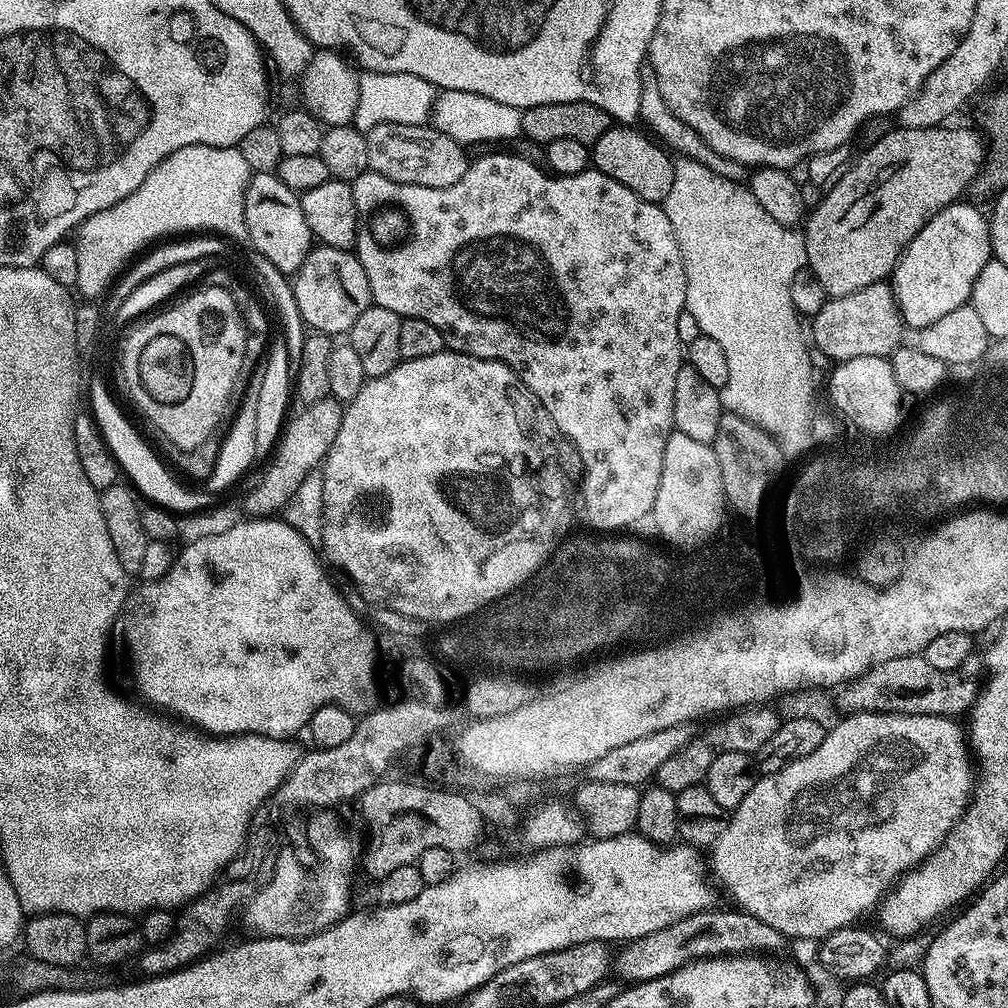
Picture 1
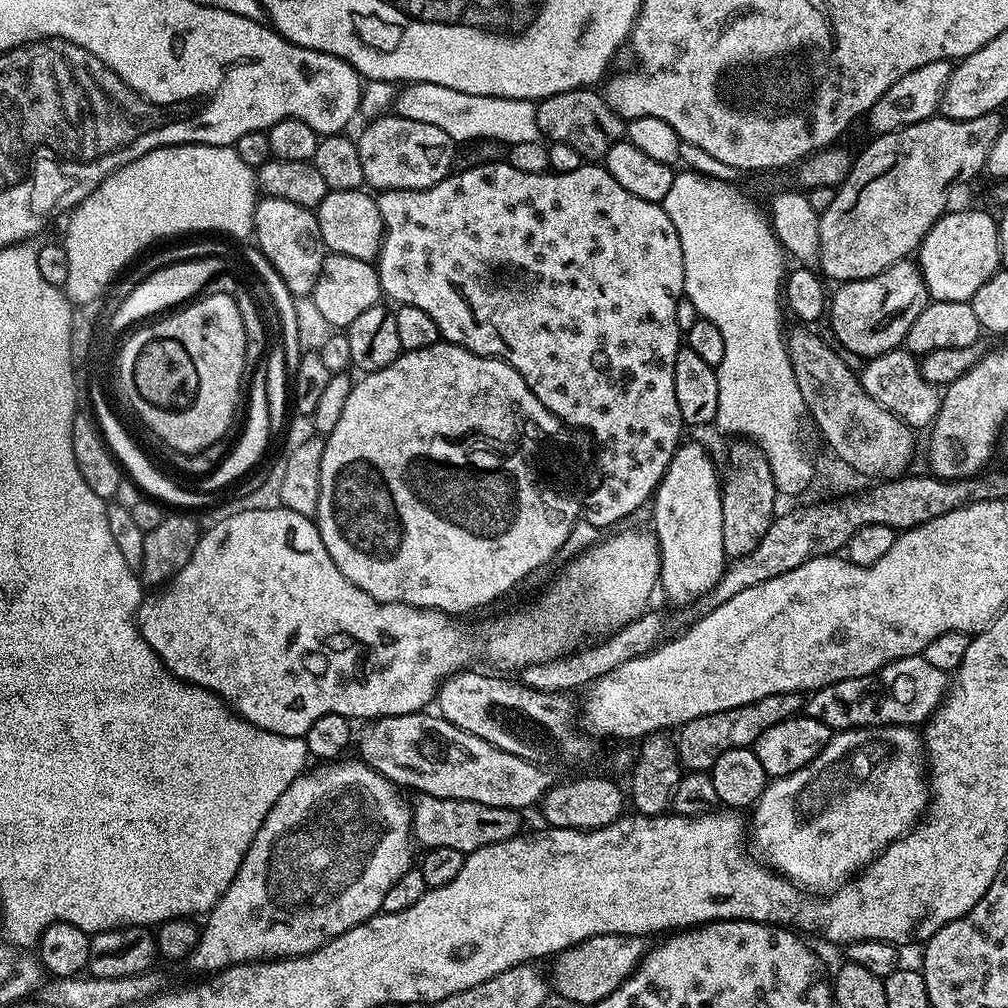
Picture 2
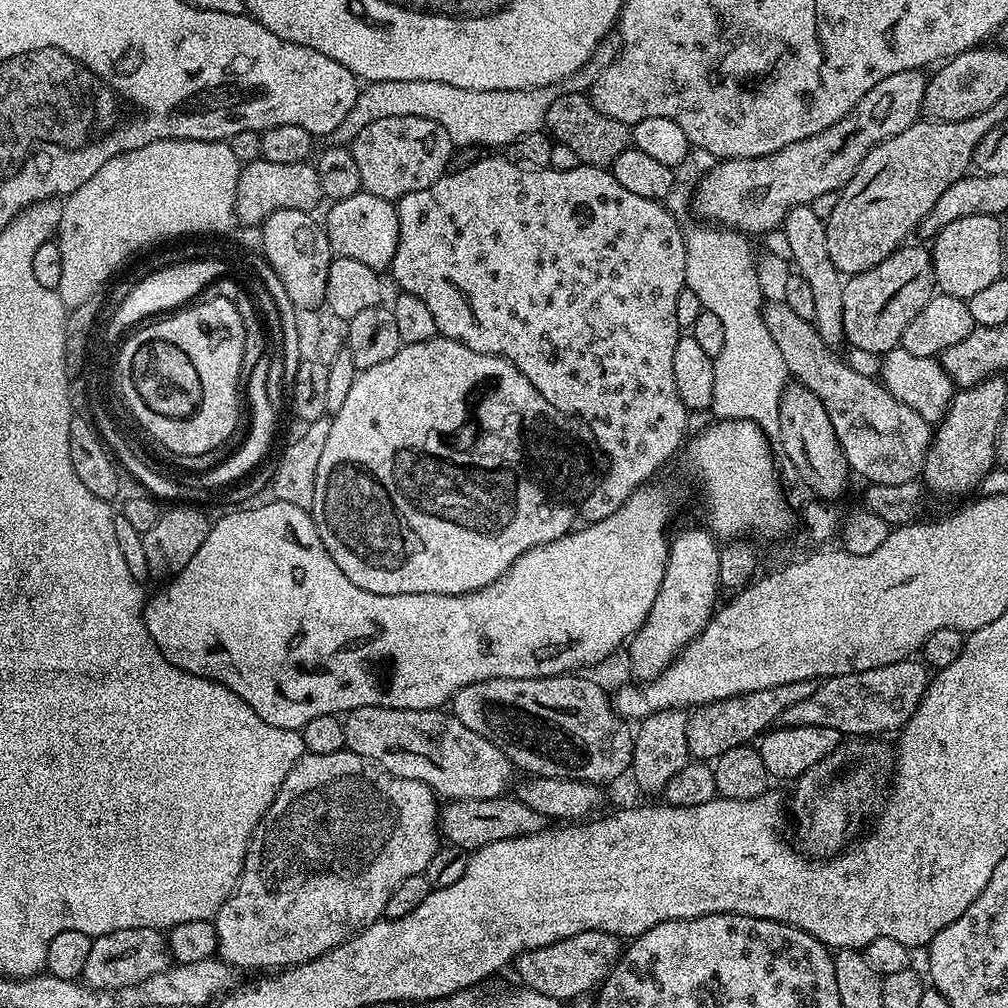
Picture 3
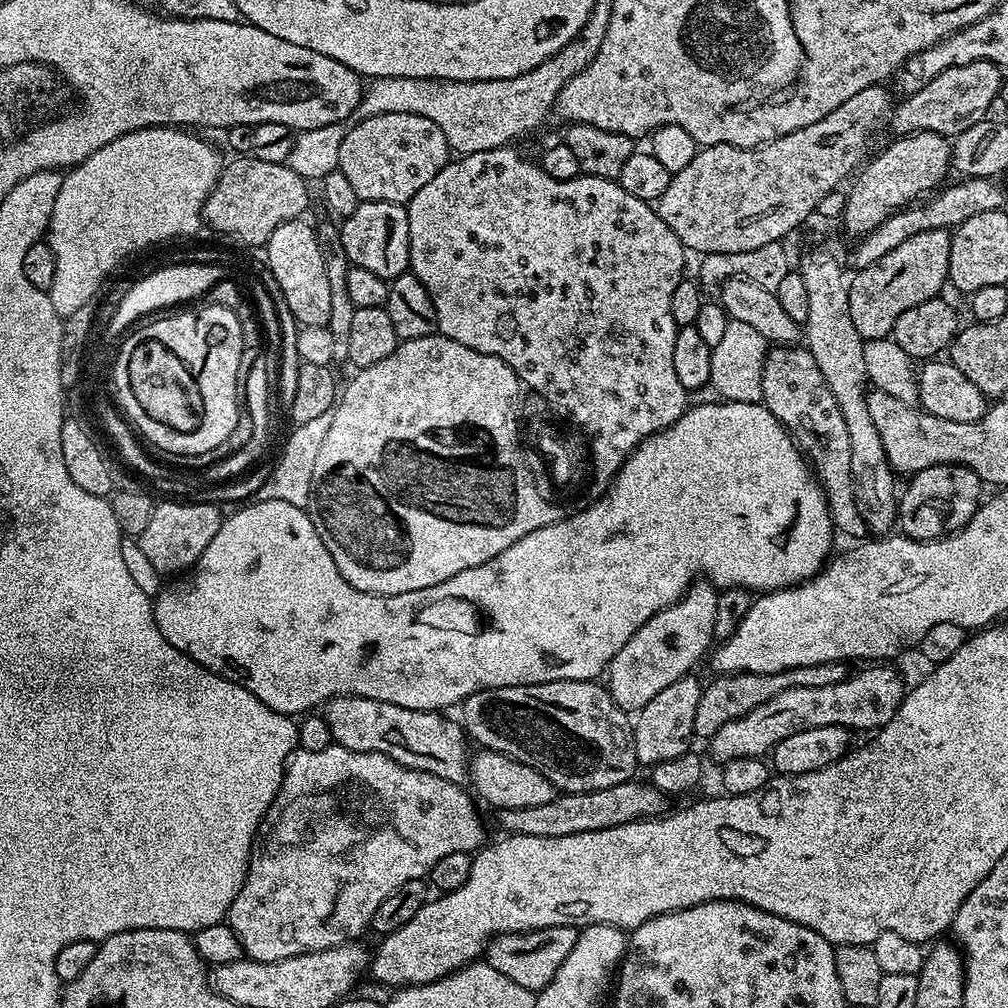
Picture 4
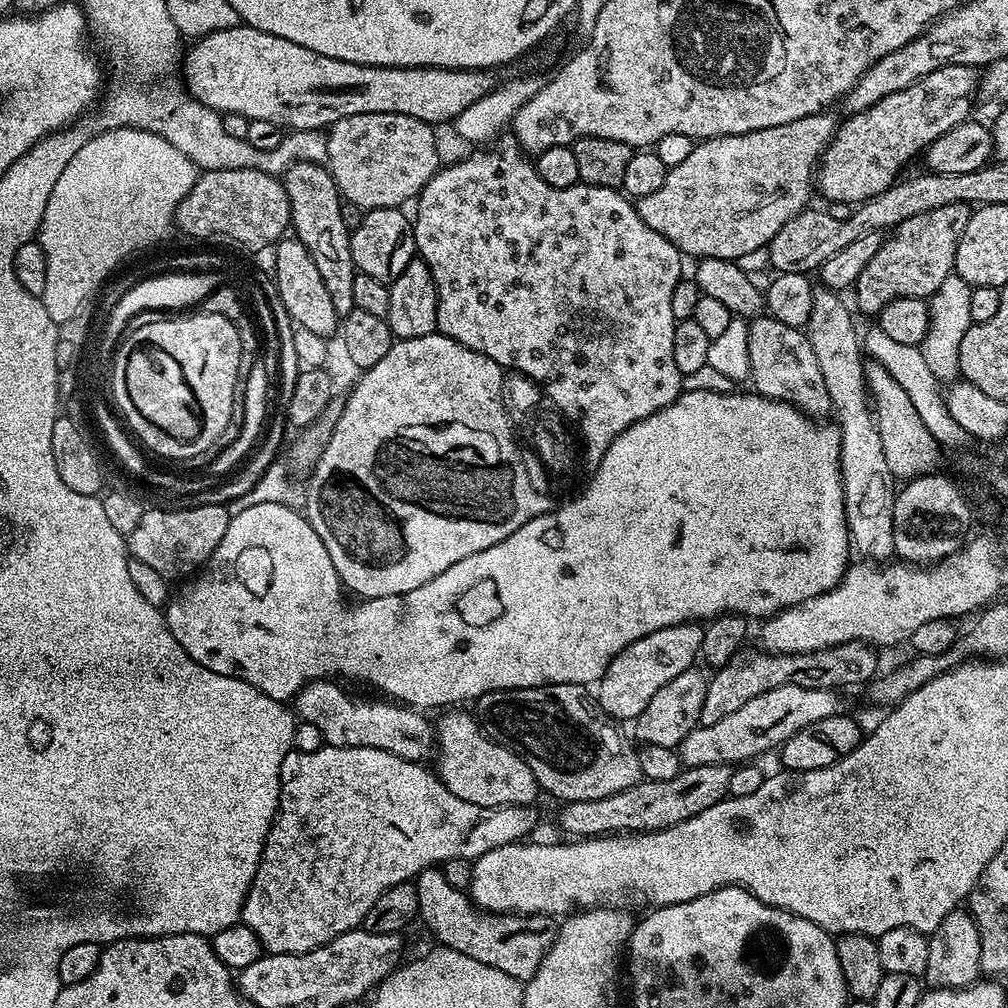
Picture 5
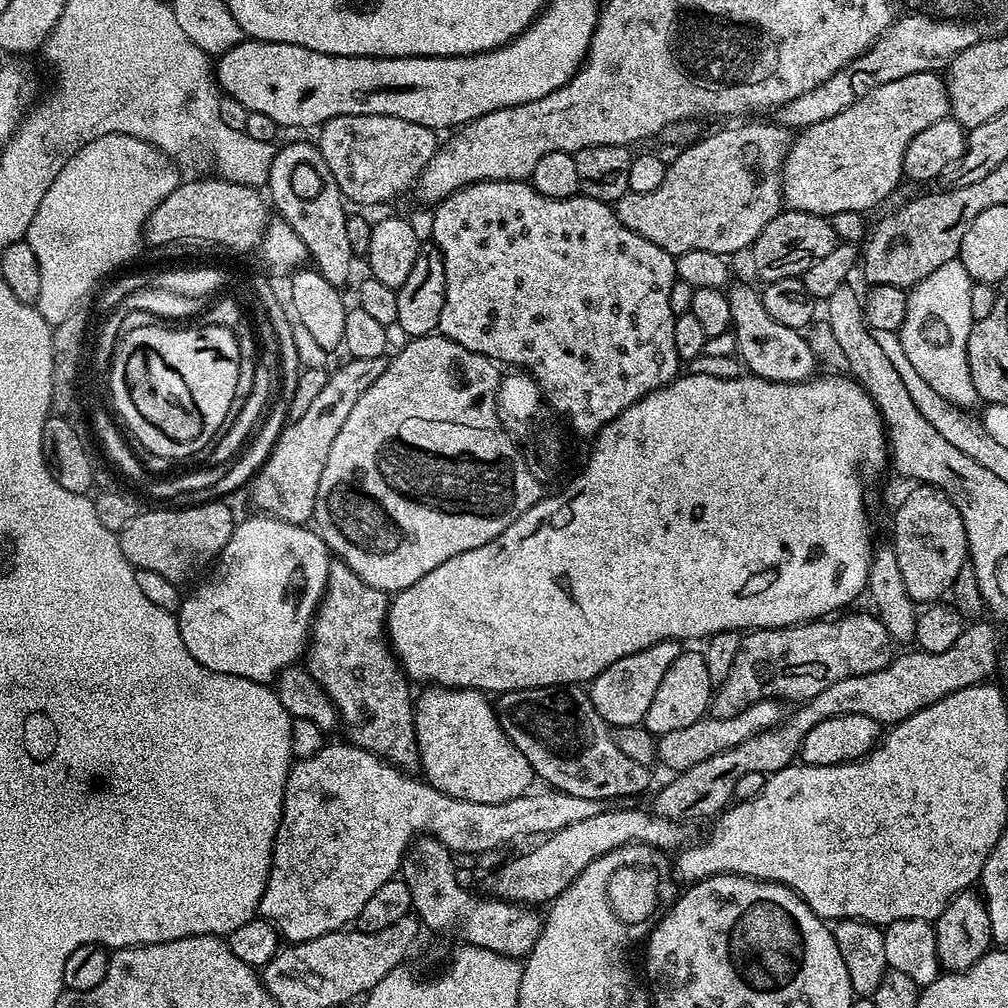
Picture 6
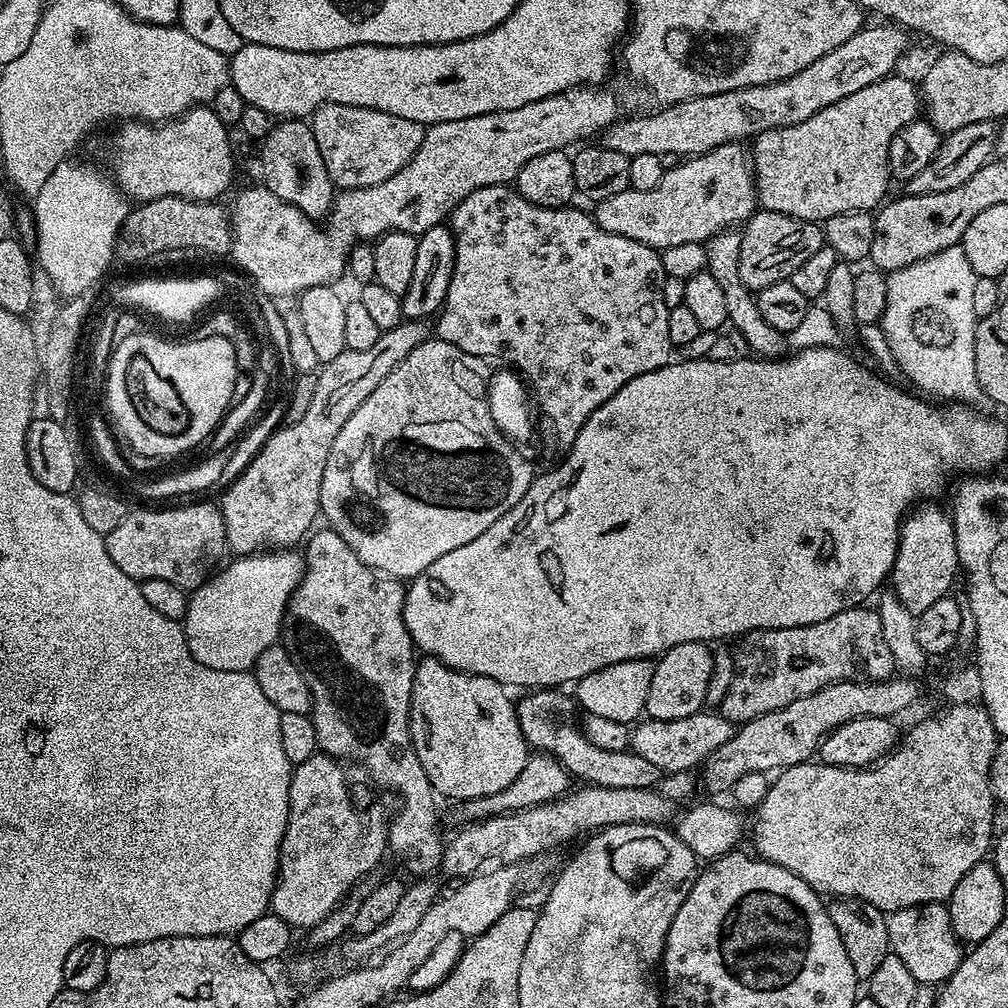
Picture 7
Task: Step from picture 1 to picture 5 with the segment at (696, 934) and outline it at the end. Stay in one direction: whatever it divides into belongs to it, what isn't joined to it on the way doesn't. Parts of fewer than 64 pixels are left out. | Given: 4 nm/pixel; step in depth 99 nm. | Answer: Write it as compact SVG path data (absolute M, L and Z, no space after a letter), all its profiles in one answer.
M439 867L423 868L414 877L418 894L419 919L437 936L439 943L445 948L453 948L470 958L478 958L478 962L486 962L486 966L494 966L494 970L502 970L502 974L510 974L510 978L526 982L538 970L548 948L556 938L556 928L551 916L539 914L513 914L511 912L489 912L476 907L467 891L460 891L450 886Z

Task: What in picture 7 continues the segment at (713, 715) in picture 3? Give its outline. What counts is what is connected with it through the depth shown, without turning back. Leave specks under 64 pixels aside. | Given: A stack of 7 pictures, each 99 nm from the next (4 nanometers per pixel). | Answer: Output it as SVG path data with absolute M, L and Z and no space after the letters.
M857 606L847 608L834 618L826 618L826 622L818 622L810 626L797 628L760 628L757 632L747 633L739 641L740 649L735 649L734 678L730 682L730 690L720 703L719 713L734 726L750 722L755 716L778 710L782 706L790 706L798 698L812 696L820 688L832 684L841 684L844 680L855 682L883 682L893 679L897 671L894 658L890 654L890 646L886 646L886 638L882 638L882 622L880 613L875 607Z

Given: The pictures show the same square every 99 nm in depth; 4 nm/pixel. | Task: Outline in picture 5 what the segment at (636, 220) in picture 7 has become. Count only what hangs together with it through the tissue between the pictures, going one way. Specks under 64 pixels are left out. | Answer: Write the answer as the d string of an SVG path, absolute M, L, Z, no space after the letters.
M828 115L807 116L806 118L798 118L794 122L786 122L782 126L770 126L762 130L734 134L733 136L711 136L709 140L699 141L681 163L669 167L666 182L662 182L662 187L659 190L654 190L654 194L646 194L635 201L636 213L640 215L642 222L646 222L646 226L650 226L650 230L656 230L658 234L662 234L662 238L666 238L685 257L703 258L709 256L710 258L740 262L743 261L743 256L748 256L751 252L758 251L759 248L760 251L767 249L774 234L778 234L778 230L782 230L782 226L786 226L786 222L790 222L790 218L794 218L809 207L810 201L808 199L811 198L812 192L814 196L814 177L818 171L820 157L824 149L828 147L828 142L838 127L838 120Z

